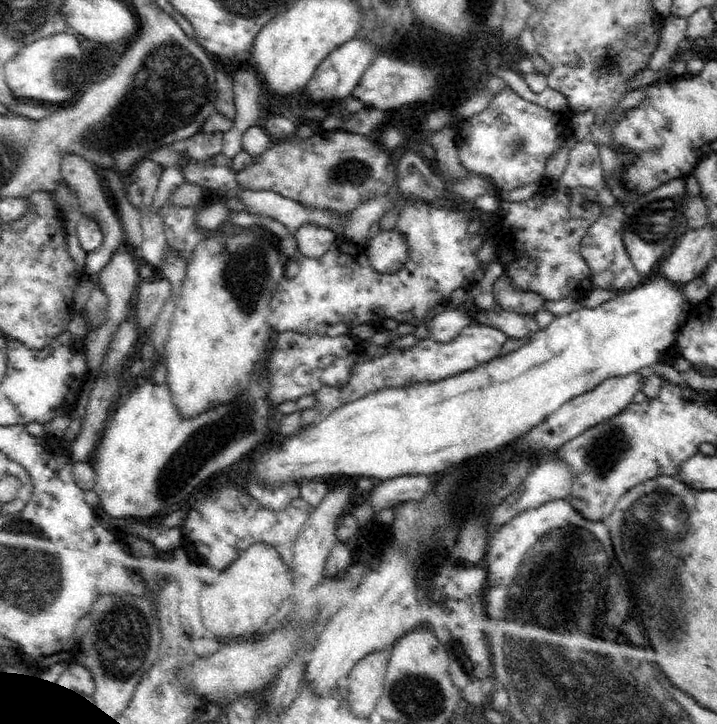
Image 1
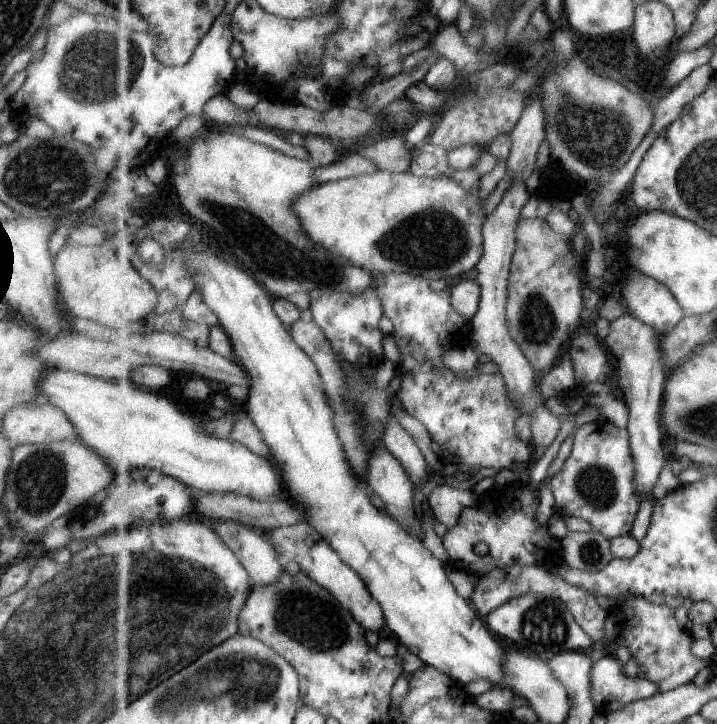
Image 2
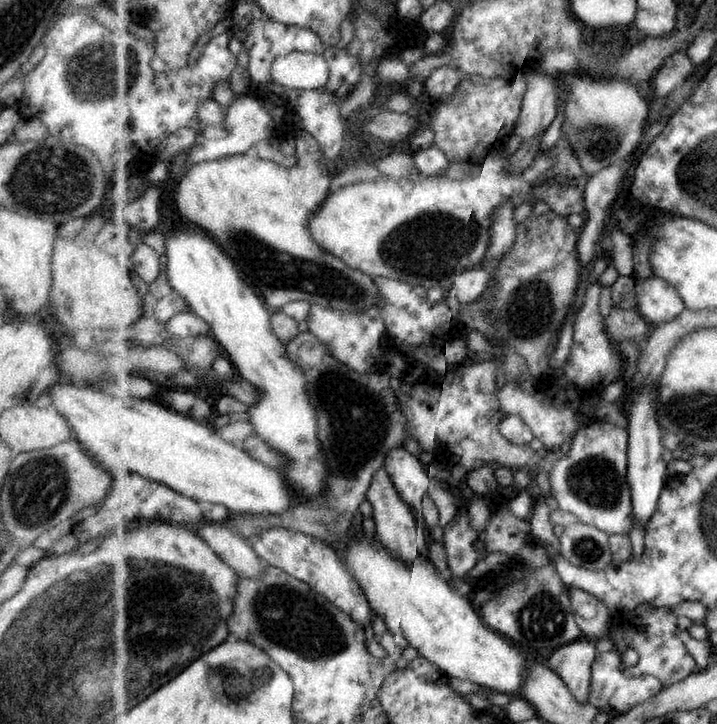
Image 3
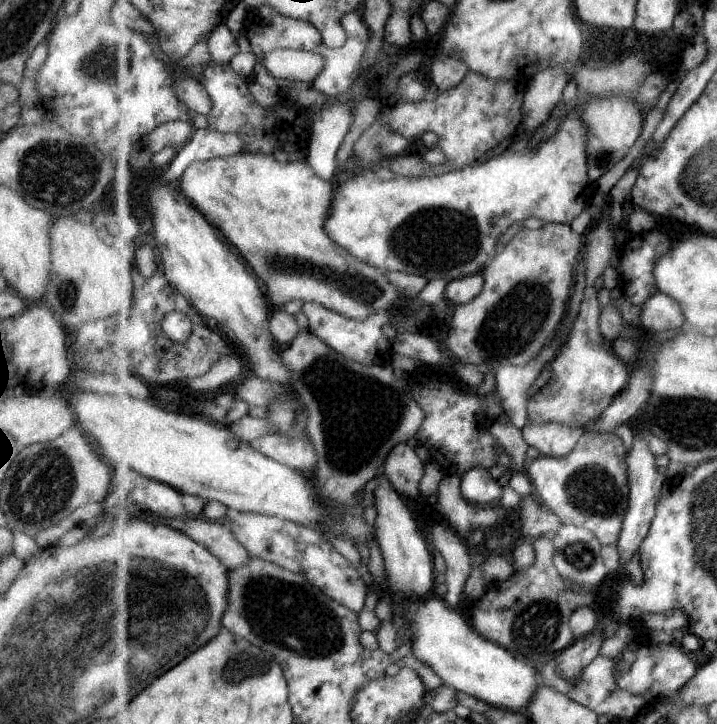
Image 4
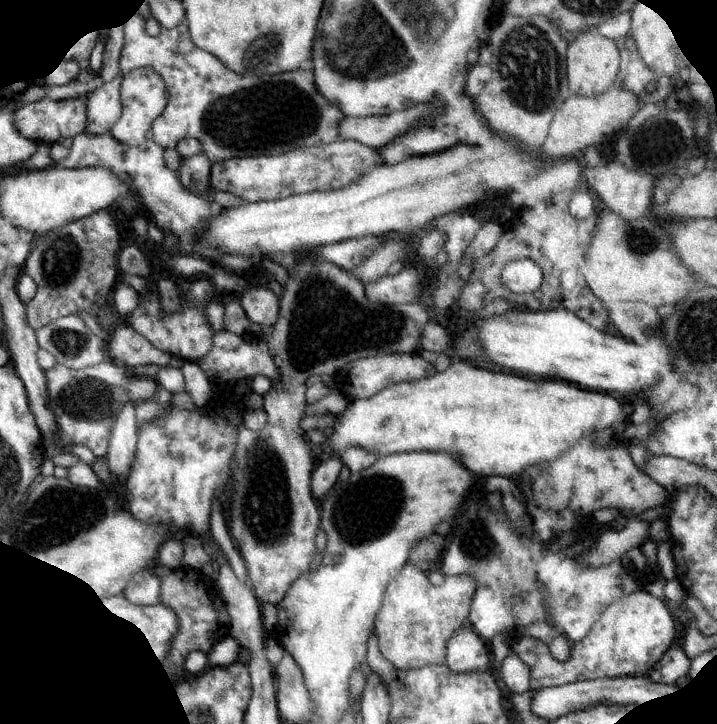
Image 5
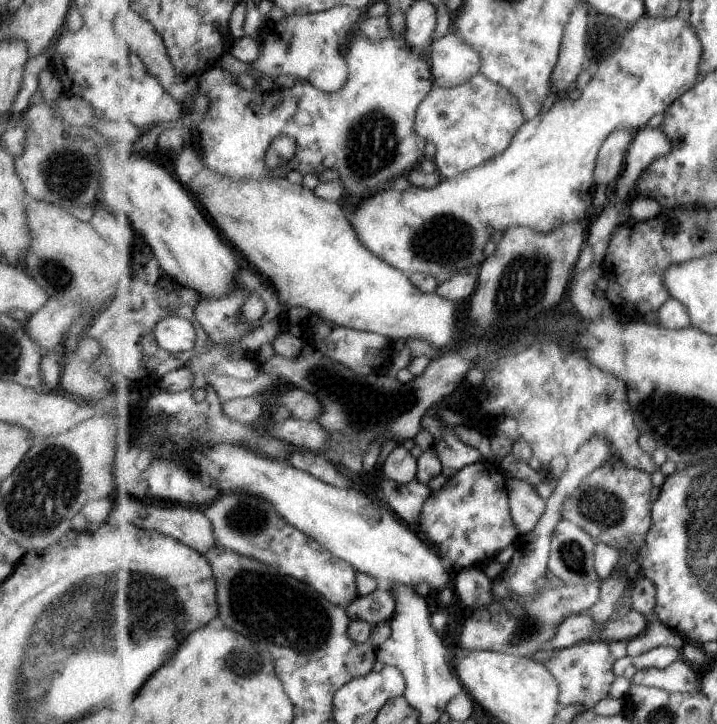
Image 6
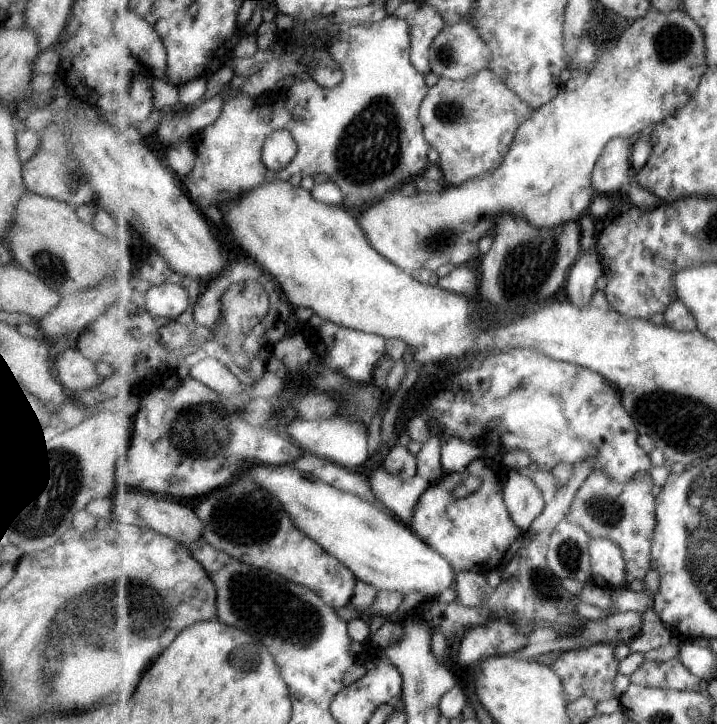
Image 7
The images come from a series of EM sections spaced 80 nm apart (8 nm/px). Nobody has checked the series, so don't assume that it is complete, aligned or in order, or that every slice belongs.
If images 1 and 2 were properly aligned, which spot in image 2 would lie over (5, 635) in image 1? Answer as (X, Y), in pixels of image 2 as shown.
(27, 62)

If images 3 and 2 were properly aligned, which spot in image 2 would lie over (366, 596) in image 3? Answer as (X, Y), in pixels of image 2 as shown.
(368, 590)

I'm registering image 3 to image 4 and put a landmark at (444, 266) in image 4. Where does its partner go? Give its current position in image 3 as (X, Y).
(442, 272)

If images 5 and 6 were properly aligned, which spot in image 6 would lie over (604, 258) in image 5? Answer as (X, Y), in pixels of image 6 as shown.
(101, 293)

